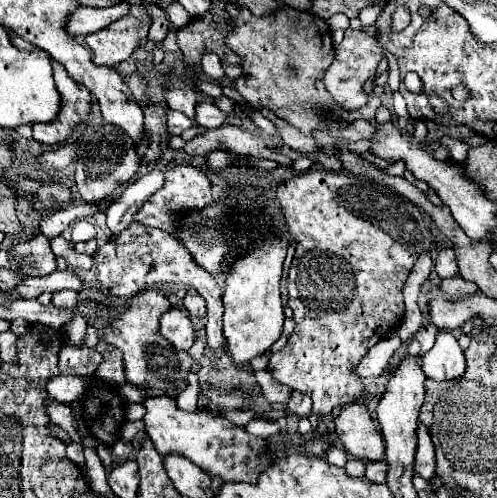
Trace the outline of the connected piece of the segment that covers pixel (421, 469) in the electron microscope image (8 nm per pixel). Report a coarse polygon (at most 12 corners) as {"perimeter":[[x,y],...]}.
{"perimeter":[[424,424],[416,430],[414,472],[430,480],[436,472],[434,446]]}

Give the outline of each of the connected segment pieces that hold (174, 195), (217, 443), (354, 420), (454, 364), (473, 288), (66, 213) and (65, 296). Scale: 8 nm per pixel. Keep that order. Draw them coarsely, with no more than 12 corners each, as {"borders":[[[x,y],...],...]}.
{"borders":[[[208,170],[166,172],[134,220],[172,234],[176,212],[212,204]],[[148,396],[156,450],[226,482],[256,482],[264,446],[224,416]],[[364,404],[336,416],[336,434],[356,458],[382,460],[384,440]],[[438,332],[422,356],[424,374],[450,380],[464,374],[464,352],[454,334]],[[462,276],[442,280],[442,288],[452,298],[478,292],[474,282]],[[96,203],[70,205],[44,216],[39,229],[48,239],[75,219],[101,212]],[[70,290],[52,294],[58,308],[72,308],[78,294]]]}

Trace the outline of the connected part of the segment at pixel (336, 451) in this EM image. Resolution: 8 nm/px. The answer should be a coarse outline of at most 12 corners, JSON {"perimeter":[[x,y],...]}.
{"perimeter":[[332,446],[326,460],[334,466],[346,464],[346,452]]}

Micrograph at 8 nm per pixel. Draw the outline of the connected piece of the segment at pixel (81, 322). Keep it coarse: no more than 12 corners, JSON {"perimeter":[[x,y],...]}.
{"perimeter":[[81,316],[64,326],[68,342],[82,346],[88,325]]}

